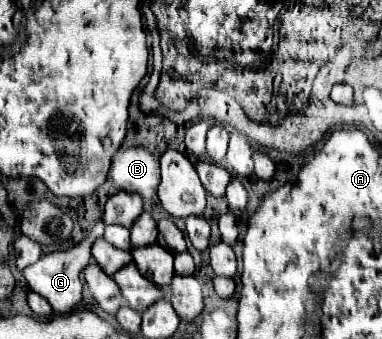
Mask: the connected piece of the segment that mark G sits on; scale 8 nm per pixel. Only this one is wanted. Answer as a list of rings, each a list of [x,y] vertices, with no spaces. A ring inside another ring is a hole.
[[[100,221],[90,233],[88,237],[72,247],[72,249],[66,249],[66,251],[54,251],[54,253],[48,253],[44,255],[42,259],[38,259],[34,265],[26,267],[24,269],[24,277],[28,281],[28,287],[36,293],[40,293],[56,313],[64,315],[64,313],[70,313],[76,305],[80,305],[82,301],[82,289],[84,289],[84,283],[82,283],[82,271],[86,269],[86,265],[90,263],[90,247],[92,247],[92,241],[94,237],[102,237],[104,233],[104,223]]]

